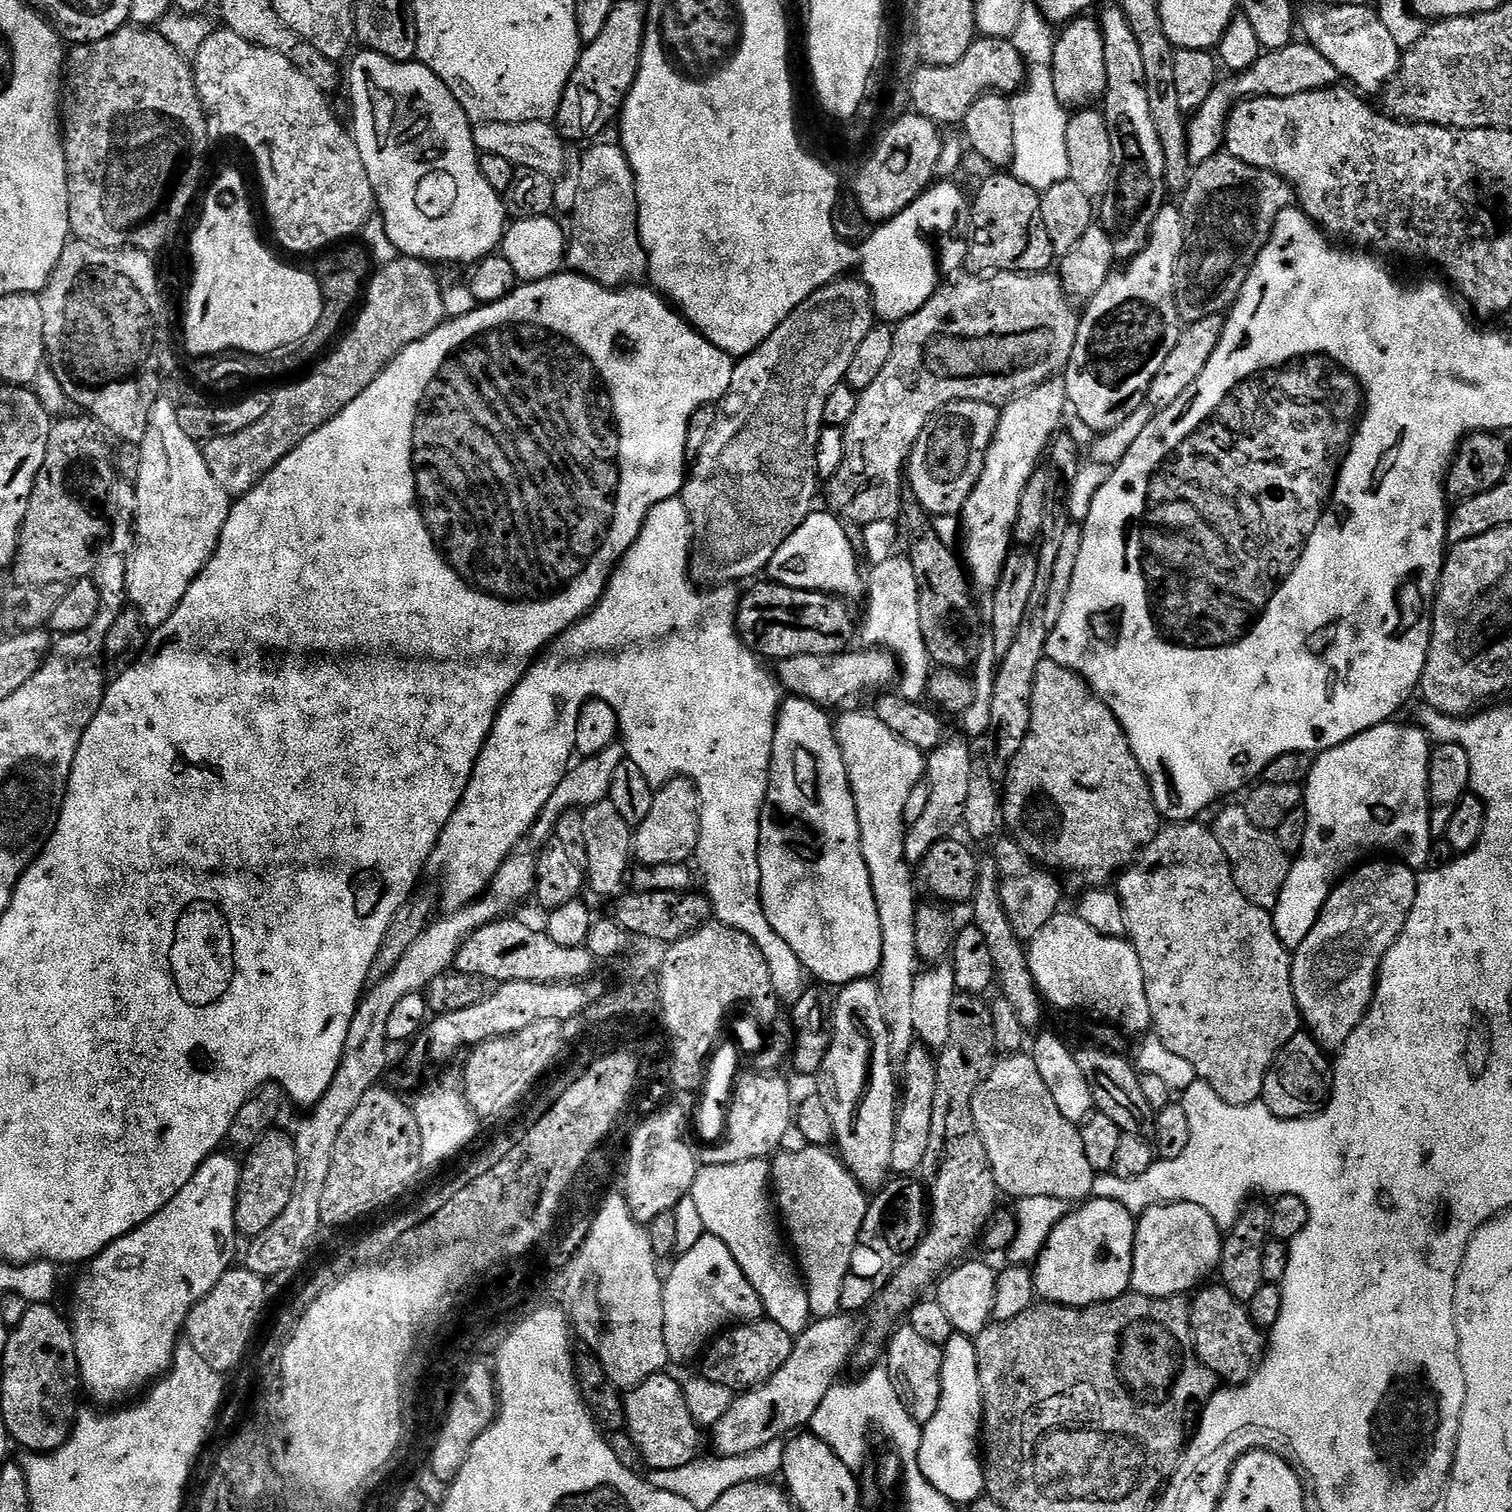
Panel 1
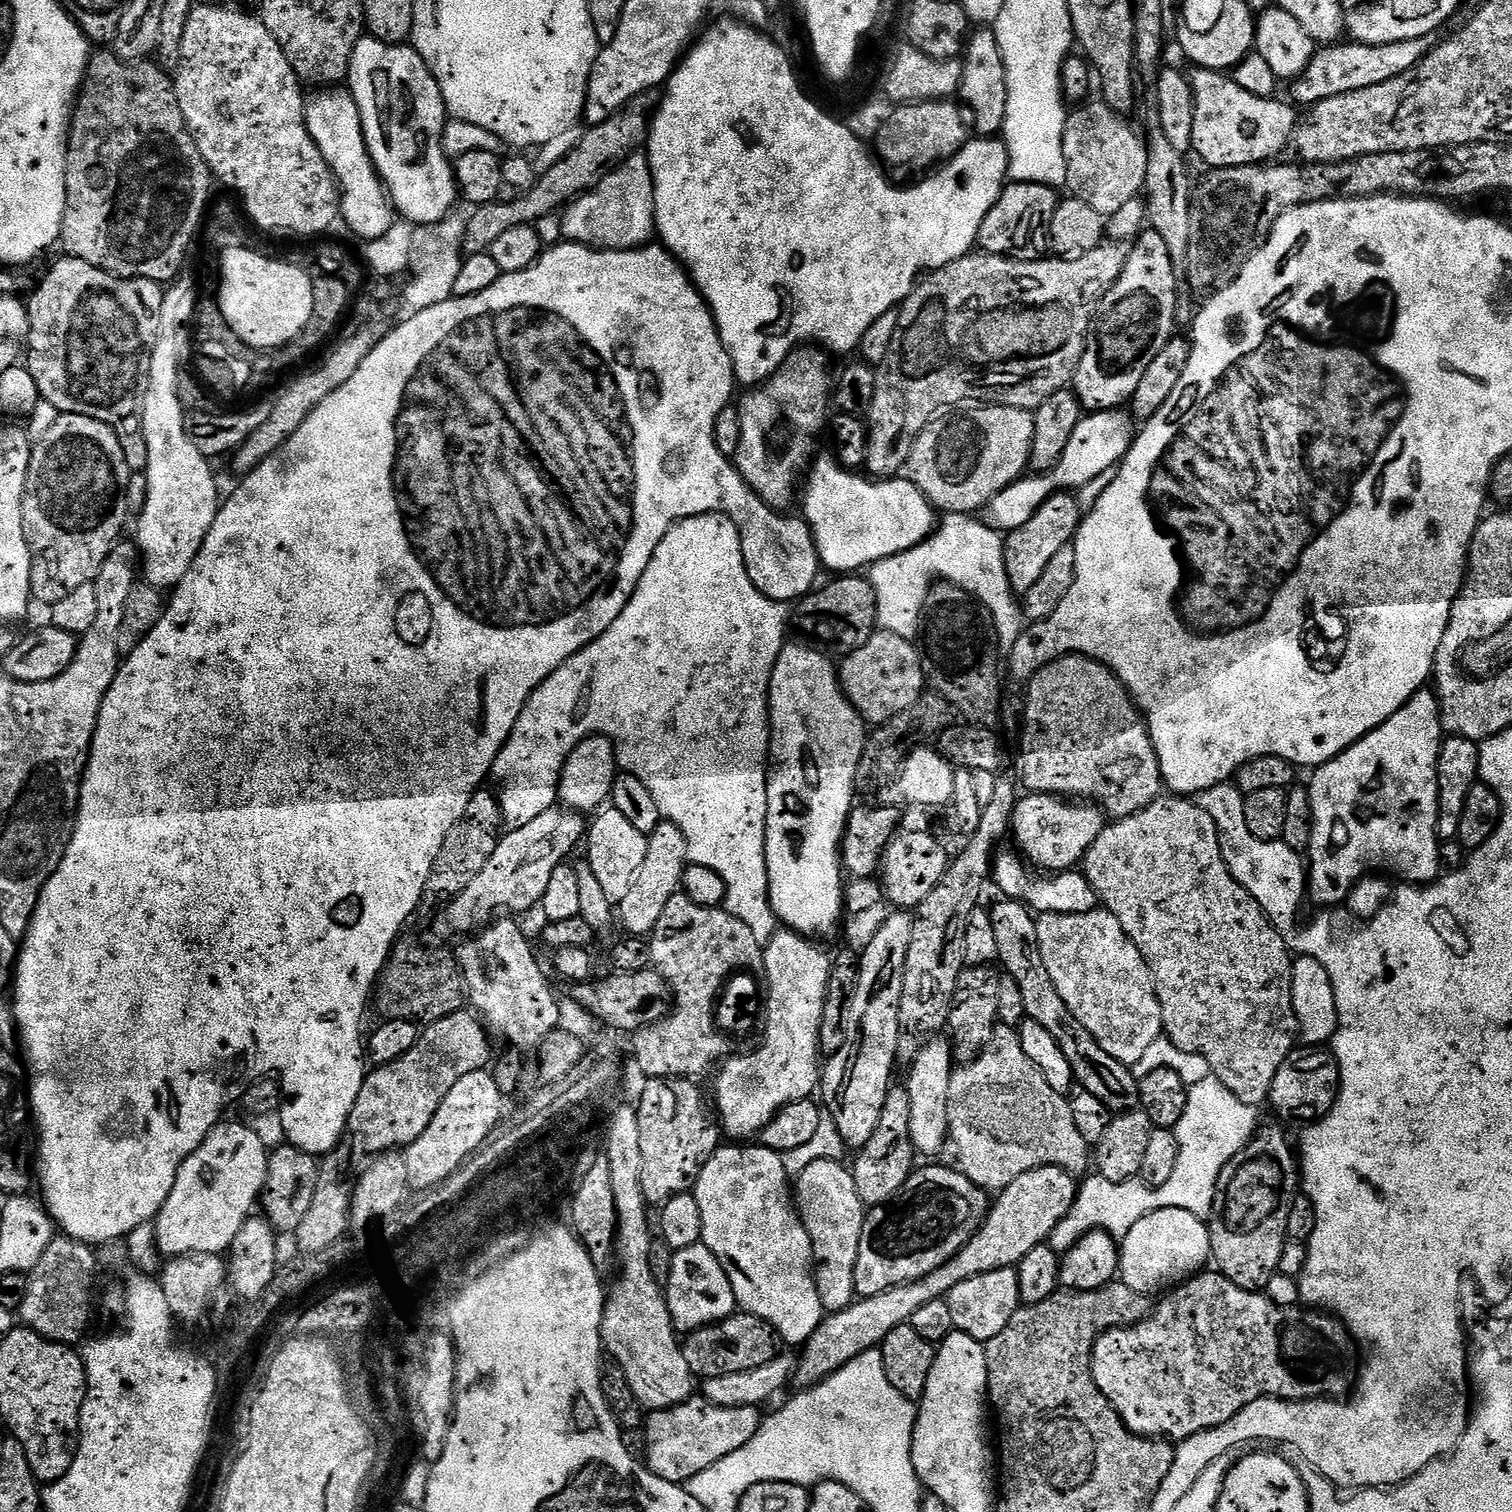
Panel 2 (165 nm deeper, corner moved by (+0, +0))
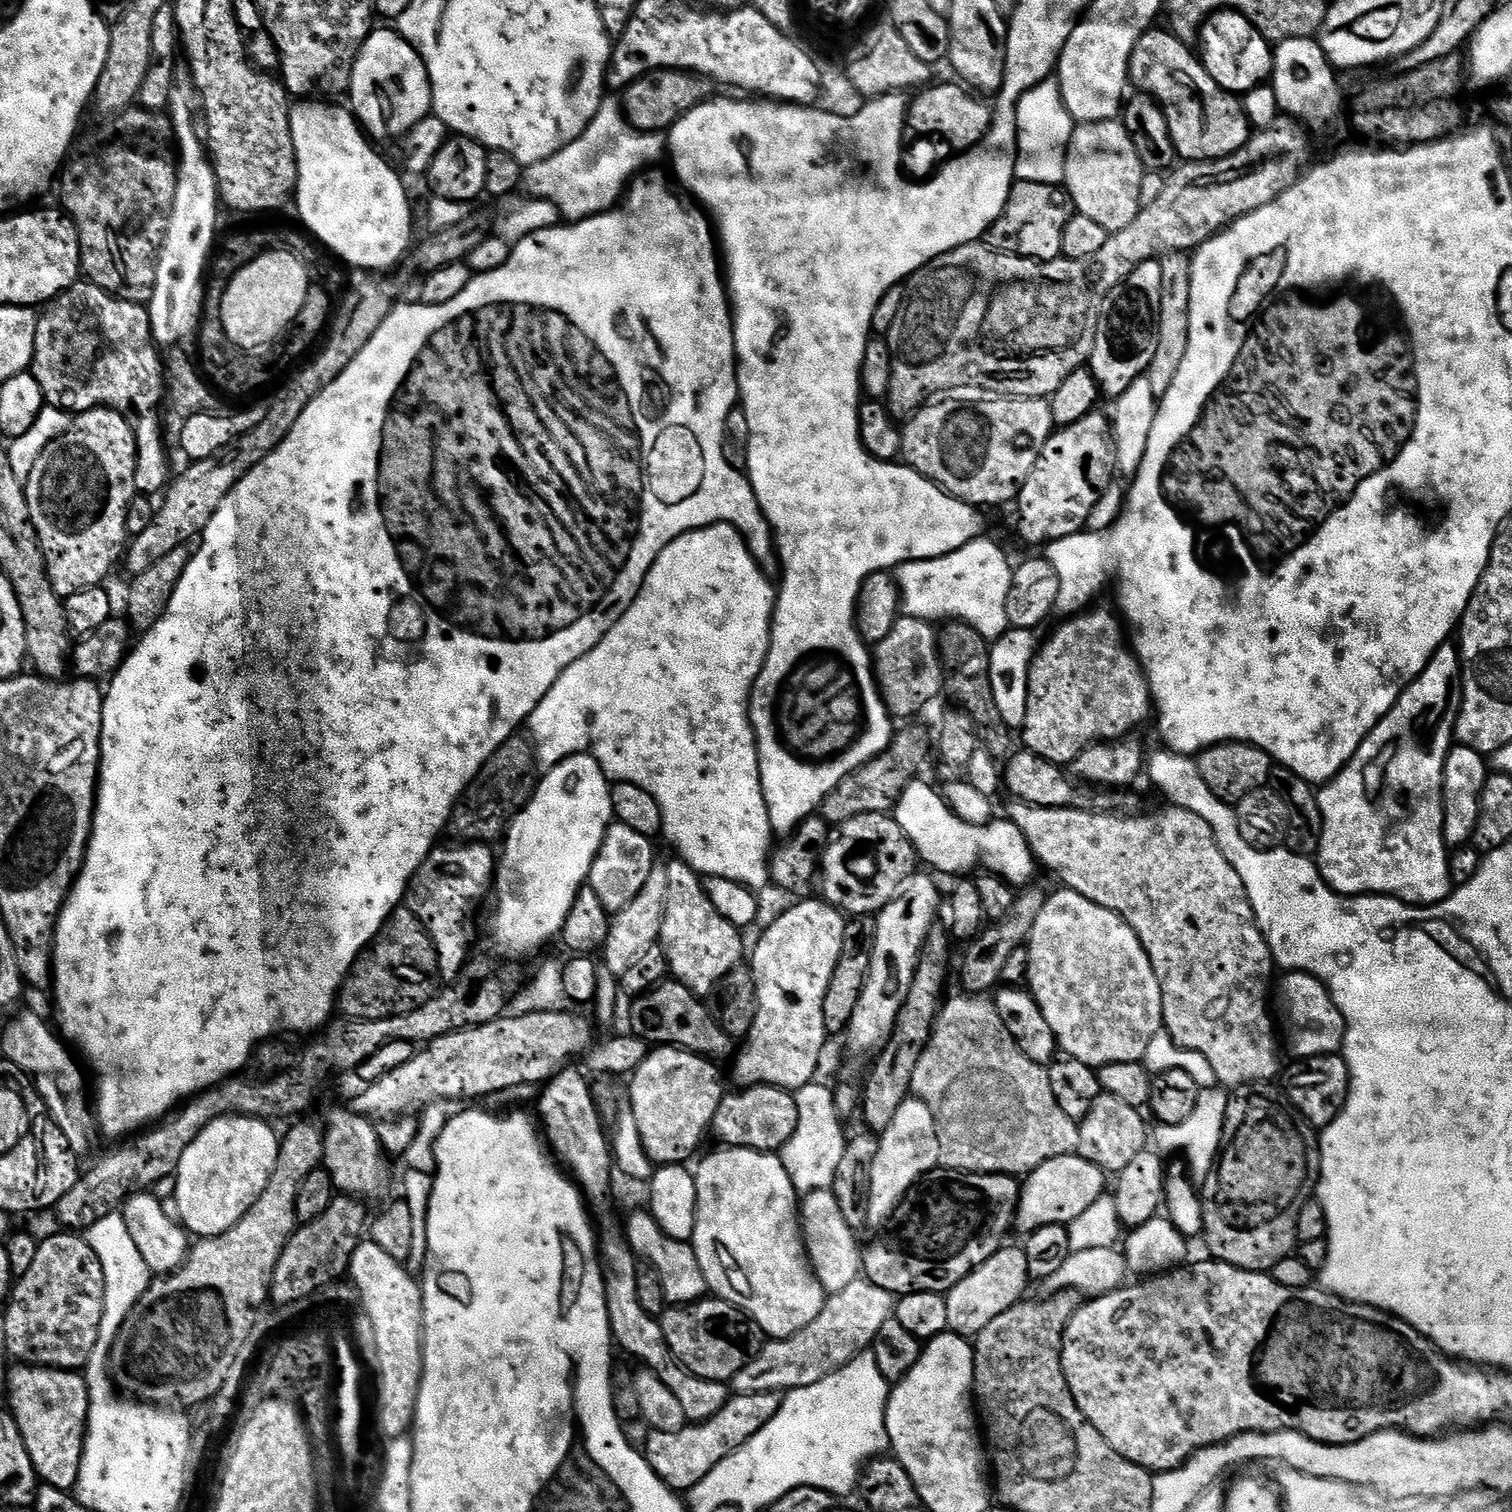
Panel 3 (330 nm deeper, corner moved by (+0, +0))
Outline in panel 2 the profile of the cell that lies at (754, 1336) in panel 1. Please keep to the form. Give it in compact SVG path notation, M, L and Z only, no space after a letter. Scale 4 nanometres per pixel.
M737 1310L719 1324L708 1324L696 1332L687 1333L682 1347L693 1377L706 1381L722 1378L722 1374L742 1374L742 1370L758 1370L758 1366L766 1366L766 1362L781 1355L782 1341L770 1322Z

